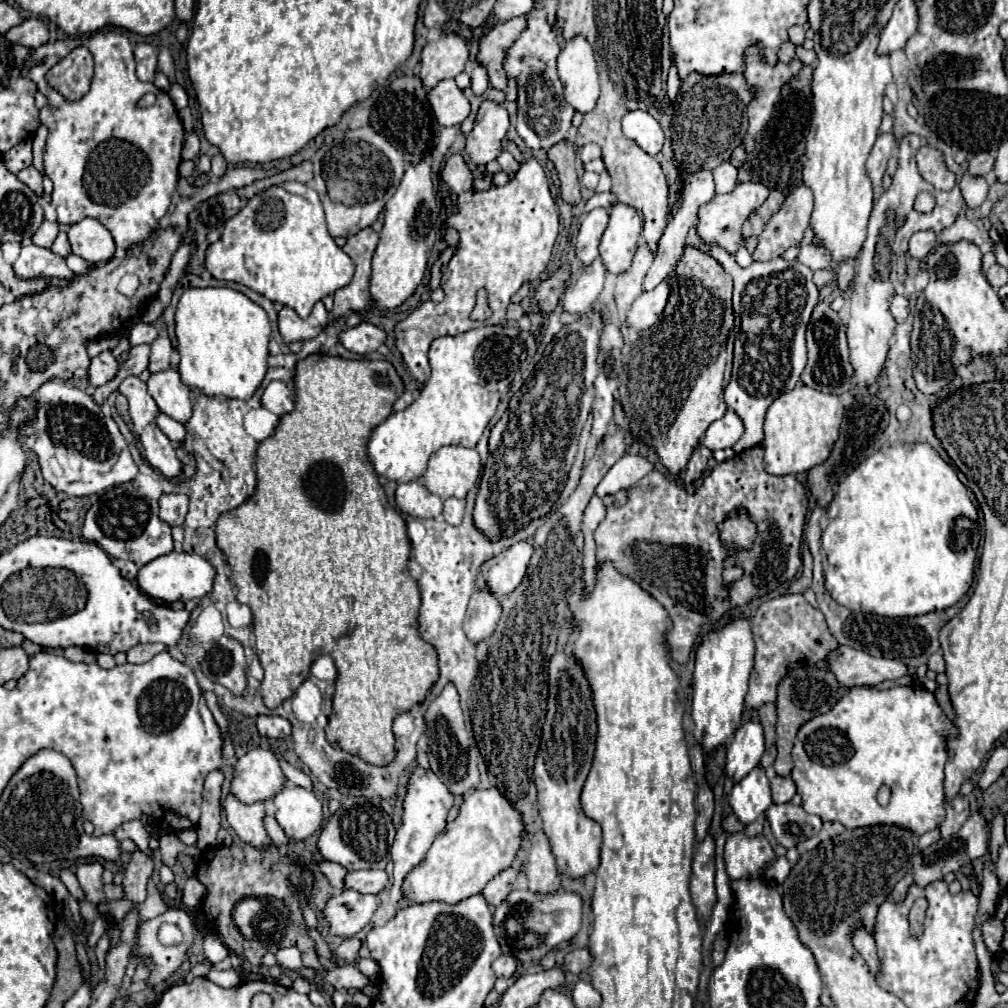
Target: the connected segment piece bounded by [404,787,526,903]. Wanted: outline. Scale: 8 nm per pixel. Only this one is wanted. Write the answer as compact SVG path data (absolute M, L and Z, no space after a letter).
M474 789L464 795L458 817L432 843L426 861L404 879L404 895L410 903L446 901L458 903L482 893L488 881L508 869L524 839L524 821L520 811L496 789Z

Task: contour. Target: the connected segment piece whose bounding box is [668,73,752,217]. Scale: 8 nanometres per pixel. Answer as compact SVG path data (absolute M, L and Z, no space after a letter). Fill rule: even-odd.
M690 73L676 95L674 113L672 113L672 149L674 149L674 167L678 175L676 203L670 205L668 215L674 217L682 205L686 175L696 173L702 167L714 171L720 163L728 161L732 151L742 143L746 133L746 105L752 99L752 91L744 83L742 73L722 73L722 75L702 75Z

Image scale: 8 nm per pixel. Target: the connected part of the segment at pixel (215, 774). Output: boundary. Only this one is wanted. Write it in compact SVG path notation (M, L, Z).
M212 771L204 783L204 801L202 801L202 817L198 823L198 847L206 851L214 845L216 833L220 829L220 785L224 781L222 771Z

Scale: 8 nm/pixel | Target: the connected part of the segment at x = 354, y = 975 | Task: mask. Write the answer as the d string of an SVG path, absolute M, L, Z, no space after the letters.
M342 965L327 972L326 980L330 982L336 990L364 989L368 985L368 977L356 967L356 965Z

